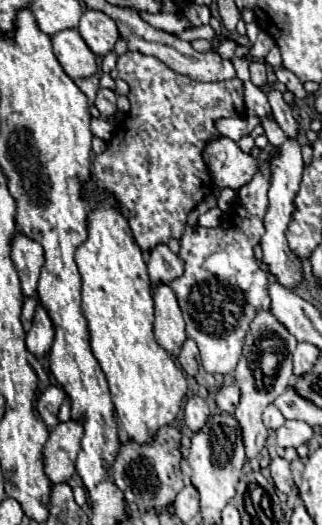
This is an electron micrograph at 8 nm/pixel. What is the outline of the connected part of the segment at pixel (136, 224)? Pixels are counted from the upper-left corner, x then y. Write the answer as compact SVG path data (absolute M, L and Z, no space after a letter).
M124 53L118 57L118 63L112 71L112 77L124 79L130 85L128 101L130 111L120 127L120 135L114 133L104 153L96 155L92 161L92 175L96 187L100 191L110 193L118 201L120 213L128 219L130 233L142 251L152 251L160 243L168 243L170 239L182 239L186 229L186 217L190 211L202 203L206 195L212 193L212 181L204 163L204 149L210 141L218 139L220 133L216 129L216 121L224 117L244 117L244 83L234 77L230 81L214 81L200 83L188 75L180 75L164 65L156 57L148 57L142 53Z

